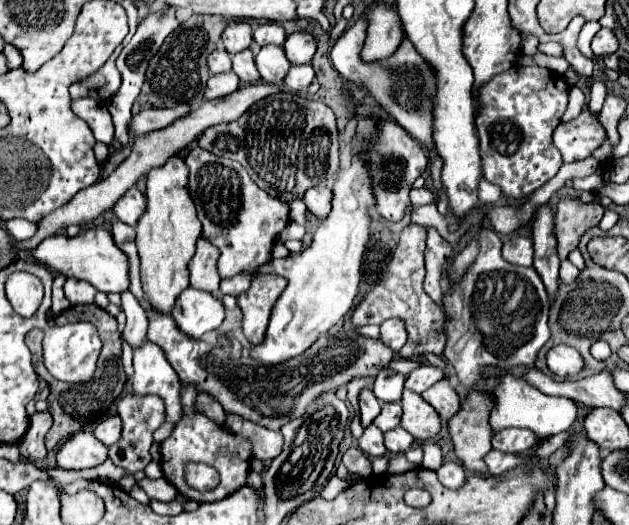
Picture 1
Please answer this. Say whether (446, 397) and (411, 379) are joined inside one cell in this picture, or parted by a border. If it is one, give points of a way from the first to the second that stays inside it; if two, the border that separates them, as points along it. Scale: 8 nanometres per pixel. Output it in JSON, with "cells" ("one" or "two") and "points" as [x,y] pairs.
{"cells":"two","points":[[422,395],[428,388],[431,388],[433,385],[436,385],[440,380],[443,380],[446,377]]}

